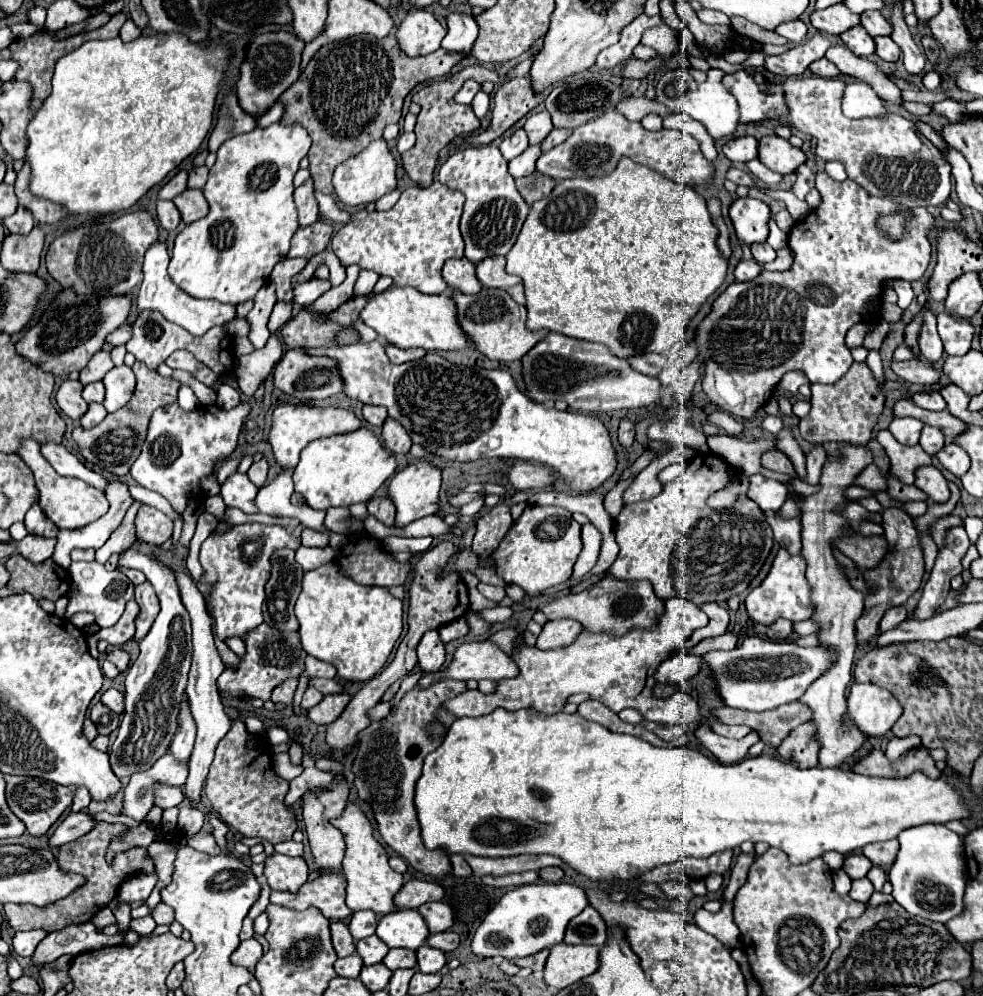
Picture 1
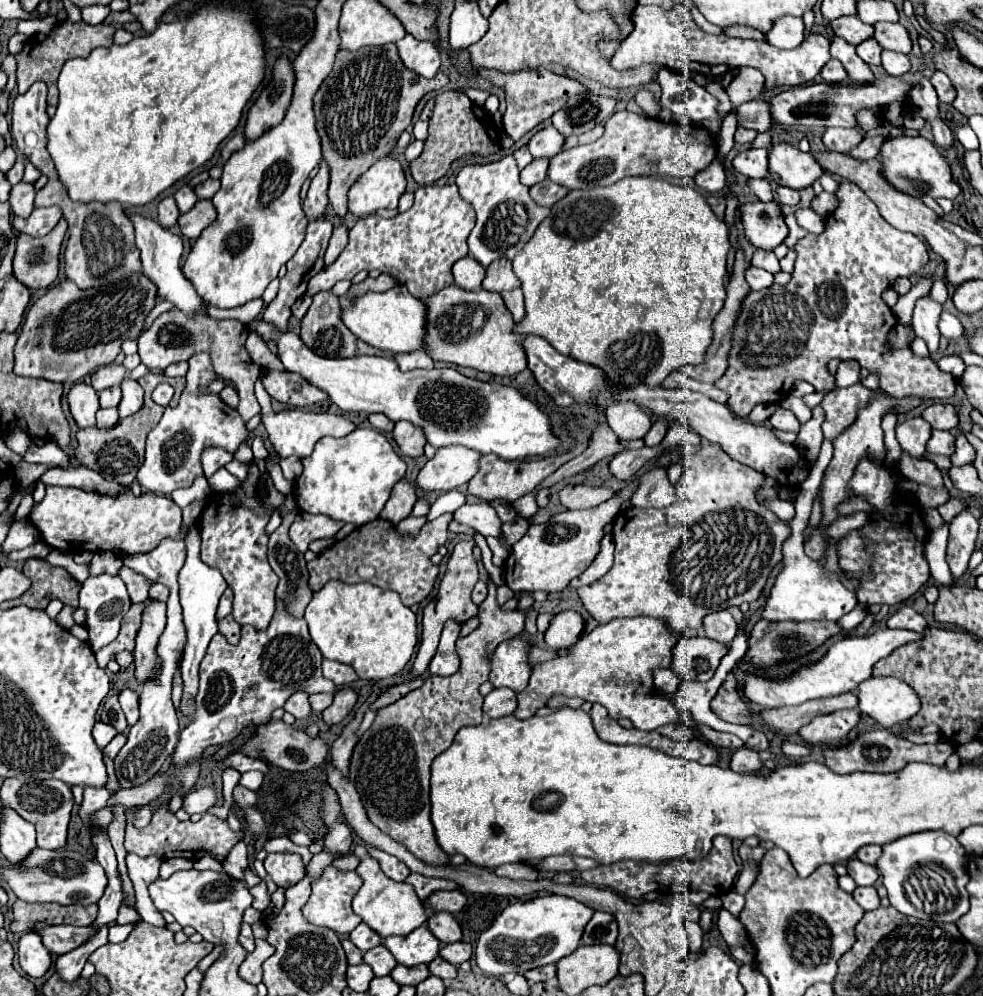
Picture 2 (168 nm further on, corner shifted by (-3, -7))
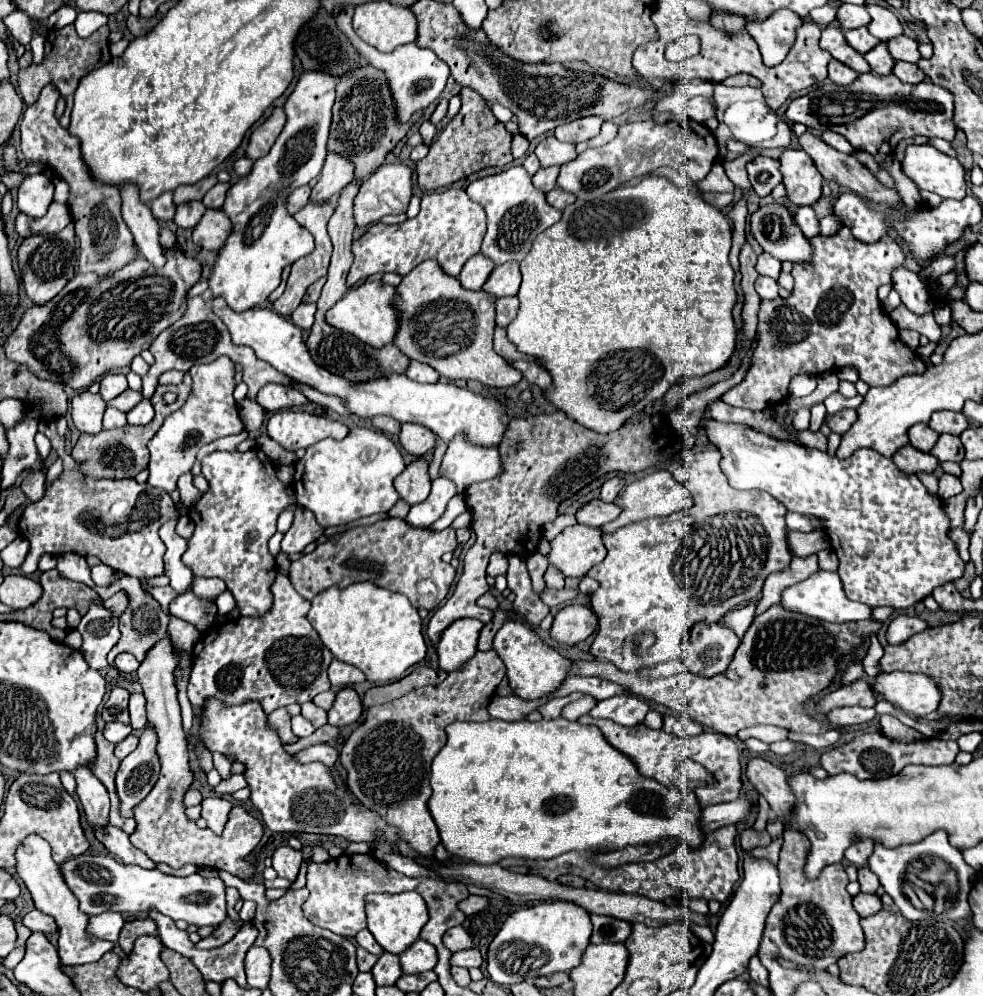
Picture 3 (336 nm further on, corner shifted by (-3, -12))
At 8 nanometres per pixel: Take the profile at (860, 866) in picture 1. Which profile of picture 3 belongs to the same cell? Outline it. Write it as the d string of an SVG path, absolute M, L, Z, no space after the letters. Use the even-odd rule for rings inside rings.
M868 866L858 868L858 882L860 882L862 892L872 892L874 894L880 888L880 882L878 882L876 874Z

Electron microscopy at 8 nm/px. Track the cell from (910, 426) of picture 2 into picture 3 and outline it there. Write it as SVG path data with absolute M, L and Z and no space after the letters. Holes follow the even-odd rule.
M914 424L910 430L908 430L908 438L910 438L910 444L914 448L918 448L920 452L930 452L932 446L936 444L938 440L938 432L930 430L928 424Z

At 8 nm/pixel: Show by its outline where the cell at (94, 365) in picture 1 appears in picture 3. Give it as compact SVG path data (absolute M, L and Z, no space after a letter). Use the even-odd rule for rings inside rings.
M122 372L120 374L106 374L100 380L100 396L106 402L116 398L118 394L122 394L126 388L128 388L128 382L126 382L126 376Z

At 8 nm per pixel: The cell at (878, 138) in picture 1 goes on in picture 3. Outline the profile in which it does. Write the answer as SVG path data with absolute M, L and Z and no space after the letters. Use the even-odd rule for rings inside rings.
M924 144L924 146L908 146L902 172L920 188L934 192L942 198L962 200L966 196L966 182L964 182L964 168L962 164Z

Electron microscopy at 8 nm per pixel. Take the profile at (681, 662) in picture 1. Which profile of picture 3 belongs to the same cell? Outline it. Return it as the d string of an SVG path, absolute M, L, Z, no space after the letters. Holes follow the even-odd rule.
M698 624L690 628L682 642L682 660L686 668L704 678L712 678L726 670L740 640L722 624Z

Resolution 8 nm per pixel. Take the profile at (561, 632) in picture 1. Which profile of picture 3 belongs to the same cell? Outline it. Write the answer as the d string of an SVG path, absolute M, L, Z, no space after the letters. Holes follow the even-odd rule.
M578 604L564 606L554 616L550 636L560 644L572 646L572 644L586 640L598 626L596 622L598 622L598 618L588 606L578 606Z

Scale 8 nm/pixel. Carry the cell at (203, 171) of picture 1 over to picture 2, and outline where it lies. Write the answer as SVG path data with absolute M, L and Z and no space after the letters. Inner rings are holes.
M208 179L204 183L200 183L198 187L194 187L198 199L212 199L212 195L220 189L220 181L214 181L214 179Z

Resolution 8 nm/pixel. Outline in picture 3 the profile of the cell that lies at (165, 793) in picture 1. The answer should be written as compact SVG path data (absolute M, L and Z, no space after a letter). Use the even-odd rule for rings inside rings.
M210 796L210 798L204 798L202 800L202 818L208 822L208 826L222 834L222 828L228 820L228 812L230 812L232 804L230 800L226 798L220 798L220 796Z

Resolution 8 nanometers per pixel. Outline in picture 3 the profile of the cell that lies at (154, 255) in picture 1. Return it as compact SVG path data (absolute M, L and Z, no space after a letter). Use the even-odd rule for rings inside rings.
M134 188L122 190L122 216L134 236L138 252L154 264L154 268L162 268L166 264L166 256L160 244L160 226L152 216L150 206L138 200L138 192L134 192Z

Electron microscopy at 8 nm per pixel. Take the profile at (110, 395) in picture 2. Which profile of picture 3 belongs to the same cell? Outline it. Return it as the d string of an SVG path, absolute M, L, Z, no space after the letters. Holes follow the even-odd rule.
M128 388L128 390L124 390L120 396L112 398L112 400L108 402L108 406L114 406L114 408L118 408L118 410L122 410L122 412L128 412L130 408L134 408L134 404L138 404L138 400L142 400L142 394Z

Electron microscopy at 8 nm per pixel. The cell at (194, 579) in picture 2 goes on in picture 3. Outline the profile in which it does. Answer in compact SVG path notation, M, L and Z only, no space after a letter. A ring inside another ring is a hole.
M194 578L192 580L192 592L210 604L224 592L224 588L226 588L224 580L220 578Z

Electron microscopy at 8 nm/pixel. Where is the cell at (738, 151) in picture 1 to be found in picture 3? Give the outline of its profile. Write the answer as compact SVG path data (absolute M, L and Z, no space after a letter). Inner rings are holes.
M756 156L752 162L746 164L748 178L758 196L768 196L774 190L774 186L782 182L782 174L778 166L780 166L778 160L768 156Z

